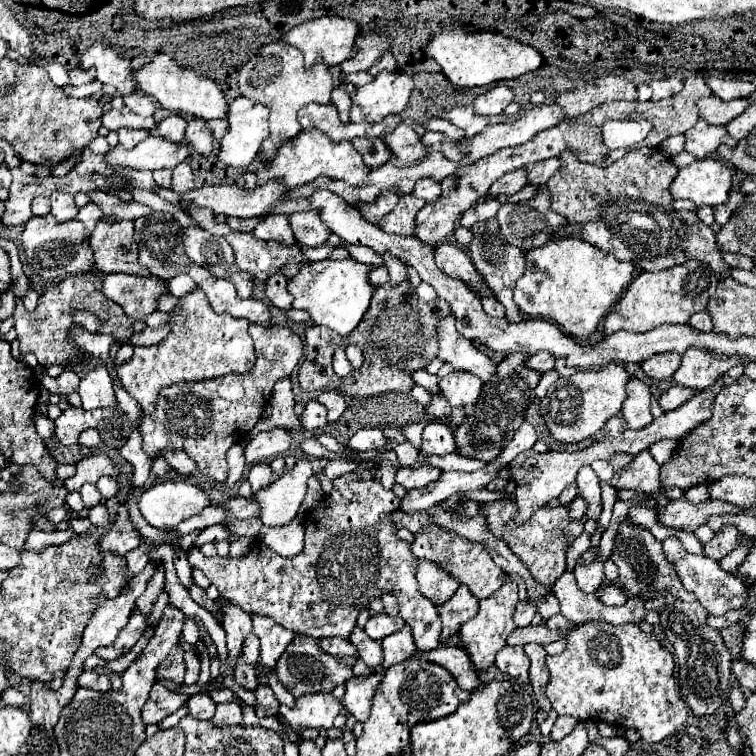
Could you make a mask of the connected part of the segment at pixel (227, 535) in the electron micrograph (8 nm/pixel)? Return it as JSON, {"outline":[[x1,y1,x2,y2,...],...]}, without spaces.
{"outline":[[214,525,214,527,208,527,208,529,204,529,196,539,194,539,194,547,200,547,200,545,204,545,206,541,212,541,212,543,216,543,216,541,230,541,232,539,232,533,226,529,226,525]]}

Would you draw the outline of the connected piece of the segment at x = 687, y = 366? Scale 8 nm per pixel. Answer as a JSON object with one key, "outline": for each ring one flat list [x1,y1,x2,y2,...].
{"outline":[[686,349,682,353,682,363,674,373,674,379,682,387,700,391,714,385,716,379,720,379,730,367,748,363,750,361,736,361,736,357,732,357,732,361,720,361,720,357,712,357,712,353,708,353,706,349]]}

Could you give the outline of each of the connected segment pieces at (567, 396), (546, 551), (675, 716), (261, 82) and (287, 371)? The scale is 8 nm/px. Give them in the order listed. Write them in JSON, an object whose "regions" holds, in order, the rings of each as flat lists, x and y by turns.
{"regions":[[[610,363,598,371,578,371,570,379,560,377,540,401,540,413,554,439,580,443,588,437,594,437,610,417,620,413,626,399,628,377,628,371,616,363]],[[508,499,484,503,482,511,486,515,490,529,510,545,510,549,516,557,520,557,526,563,526,567,532,571,534,579,544,583,548,589,552,589,556,579,566,571,566,551,564,551,566,549,566,537,564,537,564,533,568,531,572,537,578,537,584,531,584,523,582,521,568,521,568,511,562,505,556,509,550,509,550,507,538,509,530,517,530,521,520,525,520,527,512,523,512,517,516,515,516,505]],[[588,621,580,627,576,627,574,631,570,631,568,635,568,647,560,653,560,655,554,655,554,657,546,657,546,667,548,667,548,673,550,673,550,683,546,687,546,695,552,703,552,707,558,711,558,715,572,715,572,717,578,717,580,721,608,721,608,723,620,723,622,727,626,729,638,729,642,739,644,741,650,741,650,743,656,743,656,741,662,741,666,739,668,735,672,735,680,725,686,723,686,717,688,717,688,707,680,695,680,687,678,687,678,679,674,677,674,659,672,655,660,645,660,641,654,637,654,635,648,635,644,633,636,623,624,623,624,625,608,625,604,621]],[[274,41,264,45,258,51,258,55,254,55,240,69,238,87,242,95,262,101,270,107,270,135,262,143,260,151,266,159,272,159,278,147,282,145,282,141,288,141,302,131,300,123,296,123,296,113,302,107,310,103,316,103,316,105,330,103,330,93,334,89,334,73,330,65,326,65,324,61,316,61,312,67,306,67,304,57,296,47,284,45,282,41]],[[252,323,250,335,256,343,256,365,248,373,240,373,240,375,228,373,228,375,222,375,222,377,216,377,210,381,182,381,182,383,170,385,168,389,160,389,160,401,156,403,154,415,140,413,138,429,142,433,144,451,150,457,156,457,156,453,162,449,180,449,188,457,192,457,192,461,196,461,198,469,206,477,210,477,212,481,226,481,226,477,228,477,226,451,234,443,242,441,250,433,250,429,260,421,260,417,264,413,264,405,272,397,274,383,282,377,290,377,294,367,300,363,302,353,304,353,302,339,286,327,260,327,260,325]]]}

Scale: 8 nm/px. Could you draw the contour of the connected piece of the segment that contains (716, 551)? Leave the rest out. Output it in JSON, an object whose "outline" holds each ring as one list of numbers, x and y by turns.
{"outline":[[724,525,714,537,712,541,708,541,704,545,704,555,708,559,714,559,714,561,720,561,724,555,728,555,732,549,738,547,738,529,736,527,728,527]]}

